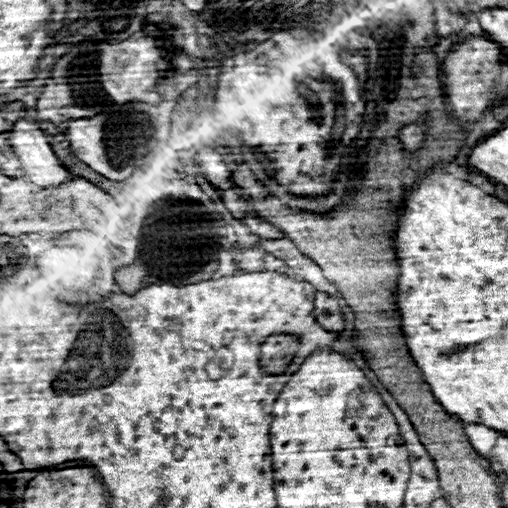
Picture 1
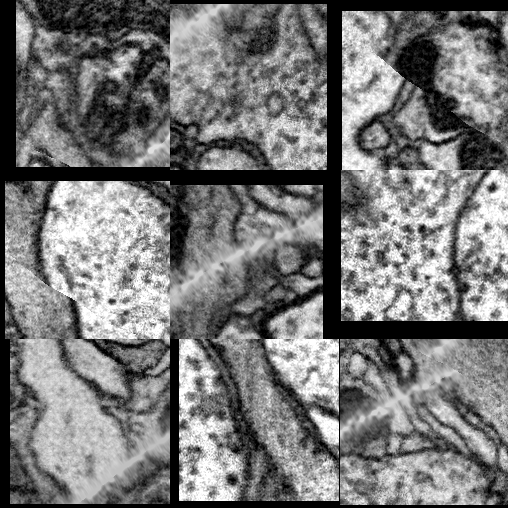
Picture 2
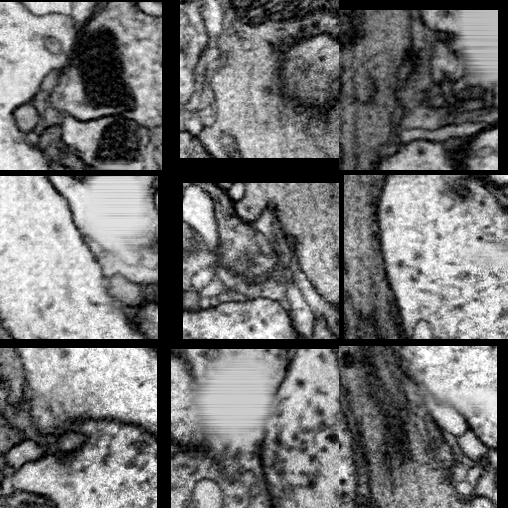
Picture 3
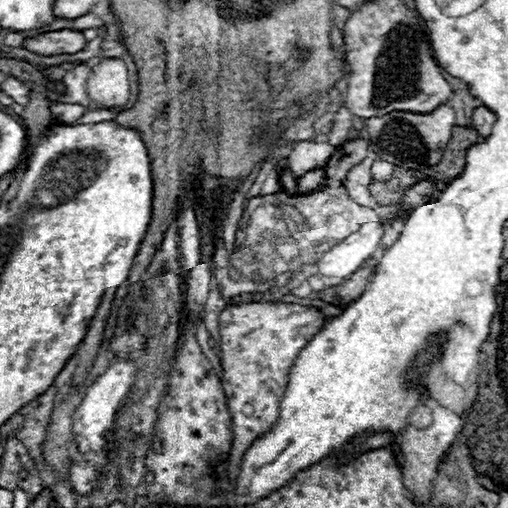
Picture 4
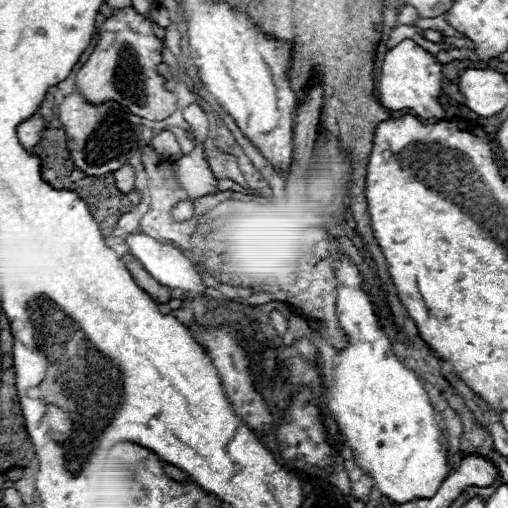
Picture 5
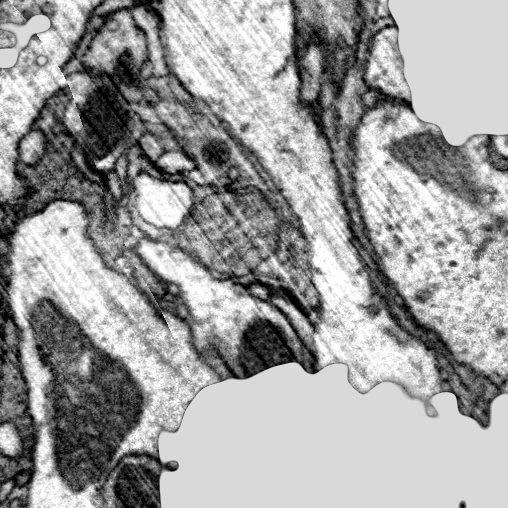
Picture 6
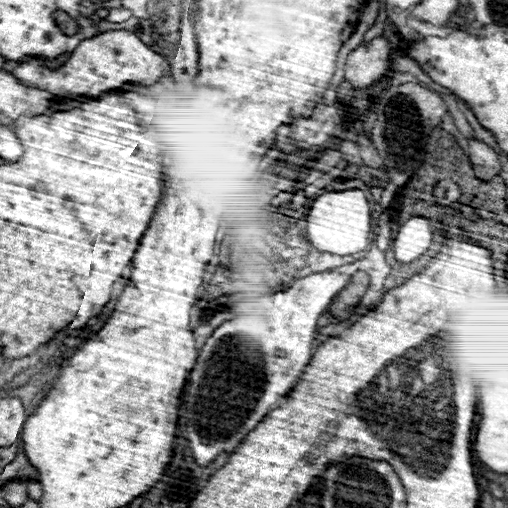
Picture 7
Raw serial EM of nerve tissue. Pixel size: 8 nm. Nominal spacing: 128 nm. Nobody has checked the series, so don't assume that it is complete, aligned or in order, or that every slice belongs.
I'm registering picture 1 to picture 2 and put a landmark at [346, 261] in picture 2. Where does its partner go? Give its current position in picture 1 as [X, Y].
[160, 441]

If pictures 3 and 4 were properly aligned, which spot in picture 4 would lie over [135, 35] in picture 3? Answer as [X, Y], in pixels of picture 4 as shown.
[375, 31]

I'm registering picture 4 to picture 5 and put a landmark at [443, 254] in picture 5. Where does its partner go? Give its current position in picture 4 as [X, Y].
[74, 251]

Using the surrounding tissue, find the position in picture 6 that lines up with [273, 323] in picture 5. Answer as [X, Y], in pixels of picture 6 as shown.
[268, 314]

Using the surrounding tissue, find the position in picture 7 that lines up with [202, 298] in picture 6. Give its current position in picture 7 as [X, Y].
[295, 318]

